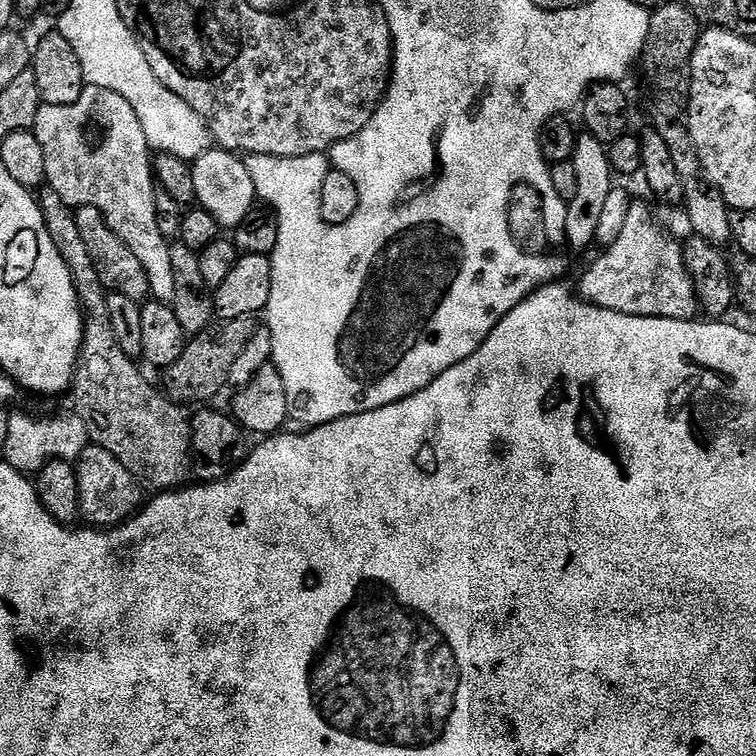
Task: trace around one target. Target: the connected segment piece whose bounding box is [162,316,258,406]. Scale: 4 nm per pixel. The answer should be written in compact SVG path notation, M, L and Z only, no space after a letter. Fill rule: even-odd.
M243 316L233 320L220 320L213 323L207 332L191 337L185 343L178 362L174 362L163 373L162 388L173 401L181 405L200 404L203 400L212 400L220 391L228 388L230 370L242 354L246 342L256 333L258 324L253 317Z

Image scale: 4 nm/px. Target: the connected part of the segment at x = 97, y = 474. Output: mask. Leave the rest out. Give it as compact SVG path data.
M90 443L82 450L79 459L75 461L78 474L78 494L80 495L80 514L85 525L107 530L131 520L141 507L142 489L140 483L102 446Z

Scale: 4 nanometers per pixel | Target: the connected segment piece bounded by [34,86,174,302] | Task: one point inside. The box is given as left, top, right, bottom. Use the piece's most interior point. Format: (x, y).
(96, 155)

